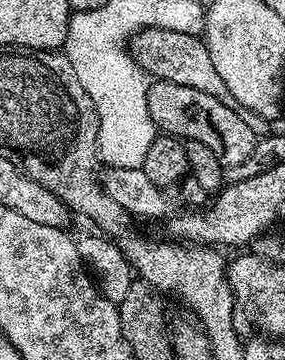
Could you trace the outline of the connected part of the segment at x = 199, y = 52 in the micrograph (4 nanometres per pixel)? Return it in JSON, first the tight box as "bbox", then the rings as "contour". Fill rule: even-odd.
{"bbox":[127,26,226,99],"contour":[[[149,26],[133,35],[127,49],[133,55],[133,59],[145,69],[150,79],[171,84],[187,84],[187,88],[199,88],[199,92],[207,92],[207,96],[220,99],[226,97],[223,79],[215,72],[204,41],[198,35],[196,38],[195,35],[188,34],[184,28],[172,30]]]}

